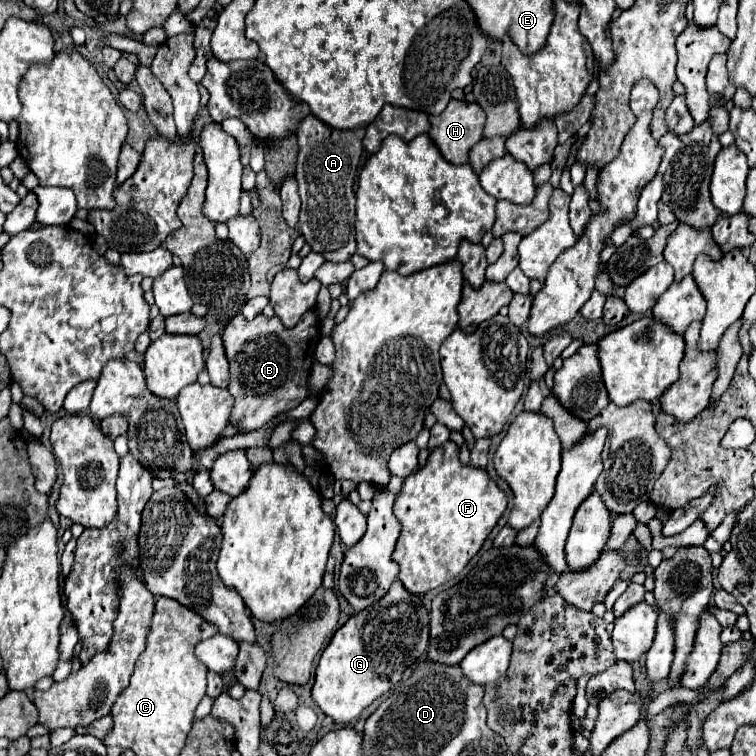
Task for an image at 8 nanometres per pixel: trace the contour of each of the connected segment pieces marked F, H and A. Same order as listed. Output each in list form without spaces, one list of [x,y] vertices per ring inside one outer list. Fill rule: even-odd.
[[[452,441],[434,449],[426,465],[406,477],[394,503],[402,533],[392,559],[400,565],[398,579],[414,595],[424,595],[454,579],[480,551],[508,505],[506,493],[490,479],[486,469],[462,465],[458,455],[460,447]]]
[[[452,99],[438,117],[430,115],[428,135],[450,163],[468,163],[468,151],[482,139],[484,117],[478,103]]]
[[[306,115],[296,129],[298,135],[298,165],[296,179],[302,197],[300,233],[312,251],[320,253],[326,261],[348,261],[356,253],[354,241],[354,181],[364,155],[362,139],[366,127],[334,129],[314,115]]]

